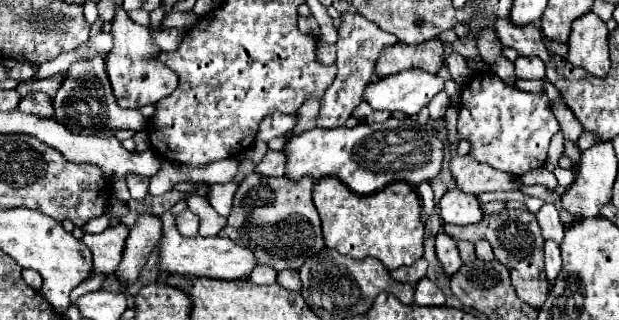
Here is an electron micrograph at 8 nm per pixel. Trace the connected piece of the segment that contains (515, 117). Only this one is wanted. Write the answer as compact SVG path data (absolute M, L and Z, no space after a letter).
M474 73L472 81L462 91L458 115L460 139L468 139L472 143L470 153L476 161L488 163L498 171L524 175L544 167L550 139L558 131L560 125L546 95L526 93L504 85L496 73Z

